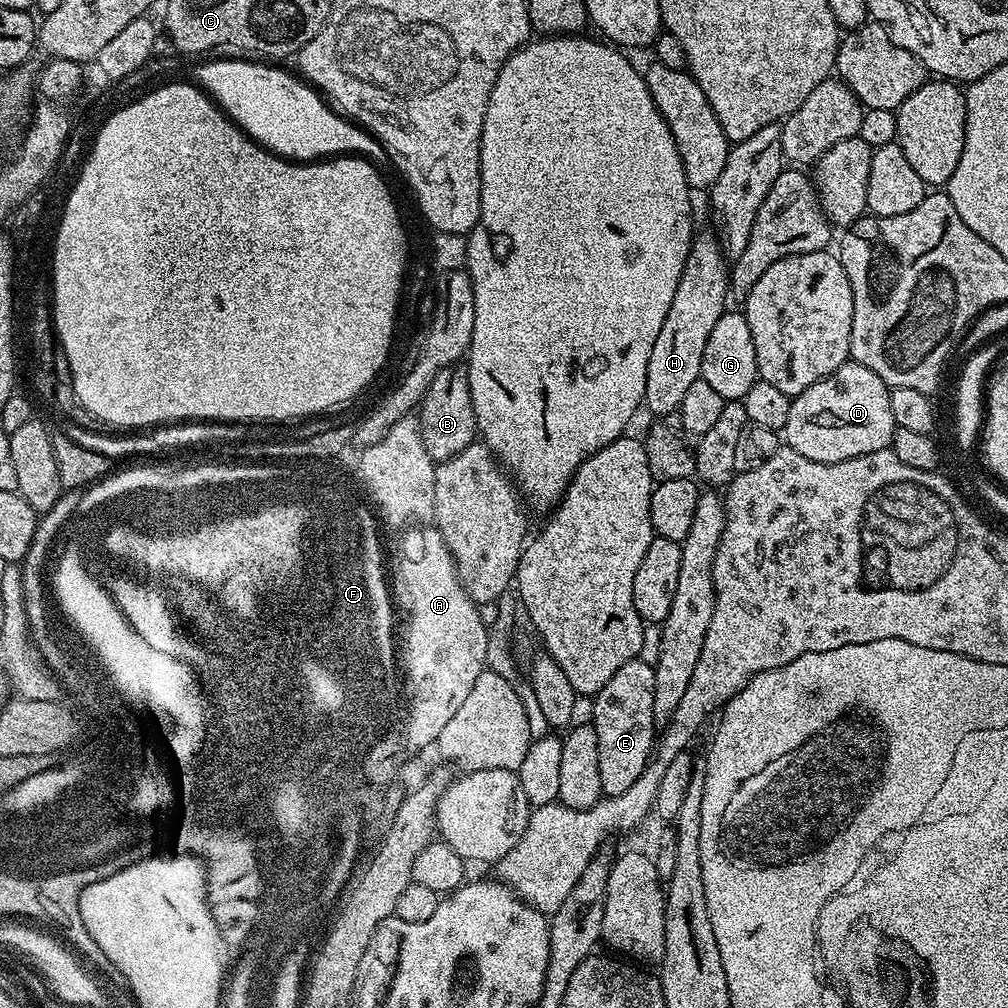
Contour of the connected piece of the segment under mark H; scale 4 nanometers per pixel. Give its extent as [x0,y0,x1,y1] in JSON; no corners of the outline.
[643,232,730,418]

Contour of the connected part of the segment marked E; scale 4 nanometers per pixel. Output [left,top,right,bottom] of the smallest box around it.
[591,658,658,796]

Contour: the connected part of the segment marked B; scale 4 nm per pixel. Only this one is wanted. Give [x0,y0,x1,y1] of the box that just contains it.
[418,366,477,462]

